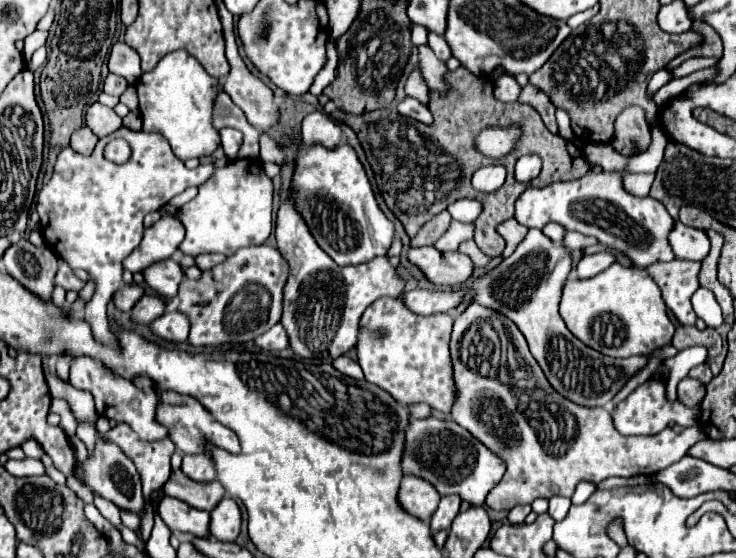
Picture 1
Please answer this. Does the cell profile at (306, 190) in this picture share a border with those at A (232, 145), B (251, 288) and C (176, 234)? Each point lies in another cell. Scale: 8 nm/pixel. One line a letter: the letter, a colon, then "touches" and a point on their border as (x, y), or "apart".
A: apart
B: apart
C: apart

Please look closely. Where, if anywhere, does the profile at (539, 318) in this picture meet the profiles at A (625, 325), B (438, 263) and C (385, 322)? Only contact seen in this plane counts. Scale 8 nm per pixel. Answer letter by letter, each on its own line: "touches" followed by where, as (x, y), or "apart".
A: touches (580, 339)
B: touches (453, 286)
C: touches (420, 313)

